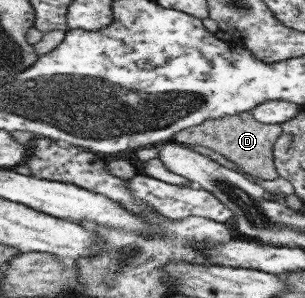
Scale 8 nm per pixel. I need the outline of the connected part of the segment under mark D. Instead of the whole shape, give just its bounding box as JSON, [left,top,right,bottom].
[175,112,282,180]

